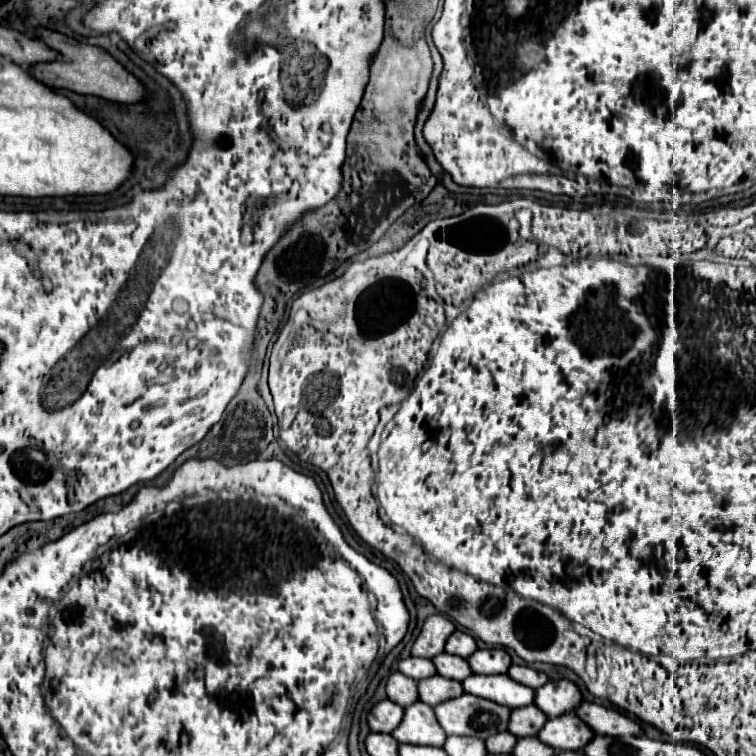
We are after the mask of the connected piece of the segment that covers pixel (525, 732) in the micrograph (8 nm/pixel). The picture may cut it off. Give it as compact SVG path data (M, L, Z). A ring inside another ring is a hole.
M535 704L525 706L525 708L515 708L511 712L509 732L515 734L517 738L537 736L539 730L543 728L543 722L547 722L547 716Z

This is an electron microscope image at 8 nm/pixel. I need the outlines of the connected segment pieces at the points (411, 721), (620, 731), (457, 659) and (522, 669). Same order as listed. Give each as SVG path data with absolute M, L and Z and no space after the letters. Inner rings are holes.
M415 702L405 708L405 718L393 732L393 738L401 744L443 746L447 734L439 722L435 722L433 708L429 704Z
M583 702L575 714L579 718L583 718L583 722L587 722L595 734L605 734L605 736L643 736L641 726L619 714L617 710L609 710L603 708L599 704L591 704L591 702Z
M439 654L433 658L433 664L437 666L437 674L445 676L445 678L451 678L451 680L463 680L467 676L471 676L471 666L465 662L465 658L461 656L453 656L453 654Z
M513 664L513 666L509 668L509 676L511 676L515 682L525 684L525 686L529 686L529 688L533 688L533 690L537 690L539 686L543 686L543 684L549 682L549 676L547 676L545 672L533 670L533 668L529 668L529 666L515 666L515 664Z

